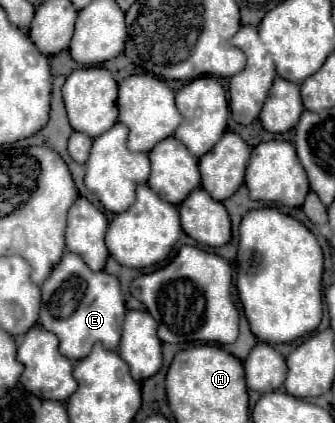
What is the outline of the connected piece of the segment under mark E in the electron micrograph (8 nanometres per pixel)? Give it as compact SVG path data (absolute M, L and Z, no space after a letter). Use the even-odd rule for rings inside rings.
M65 252L41 290L43 306L39 324L59 336L59 352L63 352L63 356L67 356L69 360L81 360L91 352L95 342L103 342L107 350L115 350L119 346L123 316L127 308L119 288L119 280L115 276L105 272L91 272L83 264L83 260L79 260L79 256Z

